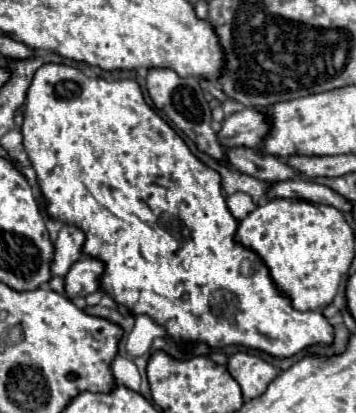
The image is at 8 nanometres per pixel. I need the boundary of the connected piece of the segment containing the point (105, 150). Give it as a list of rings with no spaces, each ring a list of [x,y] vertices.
[[[44,64],[36,70],[32,84],[28,88],[26,96],[26,110],[24,110],[24,150],[36,170],[40,192],[46,200],[46,212],[52,220],[72,224],[80,228],[86,234],[82,254],[96,258],[104,264],[104,272],[100,276],[100,290],[106,292],[118,306],[128,308],[130,314],[146,314],[152,318],[158,326],[166,330],[170,338],[178,338],[182,344],[198,344],[204,342],[210,348],[224,348],[224,346],[244,346],[252,350],[266,352],[274,358],[290,358],[298,354],[300,350],[314,346],[314,344],[332,344],[334,342],[334,328],[324,318],[322,312],[298,312],[292,308],[292,302],[288,296],[282,296],[278,286],[274,284],[268,266],[264,260],[254,252],[244,248],[240,242],[236,242],[236,228],[238,220],[232,216],[232,212],[226,206],[226,198],[220,186],[220,174],[212,168],[208,168],[202,160],[198,160],[188,144],[144,102],[142,90],[136,80],[118,80],[108,82],[104,78],[88,78],[78,68],[66,66],[66,64]]]

